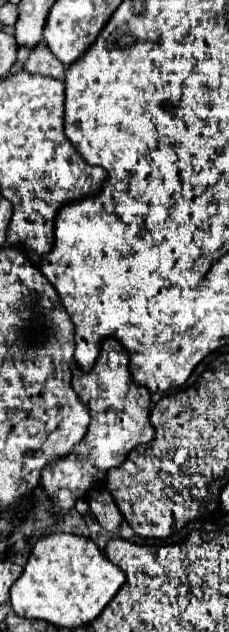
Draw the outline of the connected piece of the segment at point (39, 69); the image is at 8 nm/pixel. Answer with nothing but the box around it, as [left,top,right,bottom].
[25,42,65,80]

